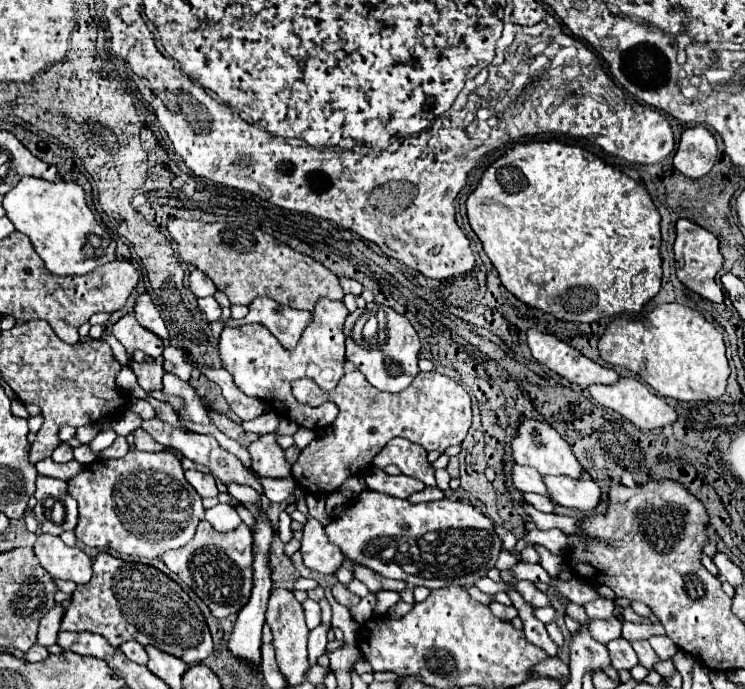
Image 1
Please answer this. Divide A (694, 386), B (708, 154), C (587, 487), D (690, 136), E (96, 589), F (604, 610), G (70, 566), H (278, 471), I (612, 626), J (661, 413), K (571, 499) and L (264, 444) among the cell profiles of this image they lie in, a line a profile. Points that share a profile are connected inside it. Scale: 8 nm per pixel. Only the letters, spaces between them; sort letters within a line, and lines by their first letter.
A
B D
C K
E
F
G
H L
I
J

